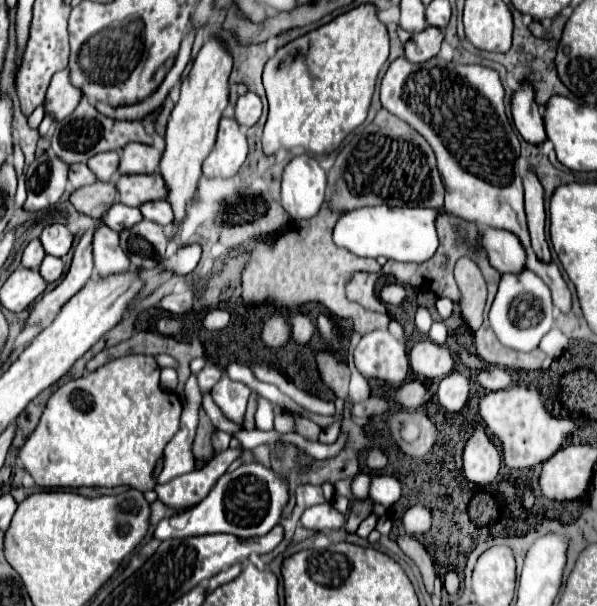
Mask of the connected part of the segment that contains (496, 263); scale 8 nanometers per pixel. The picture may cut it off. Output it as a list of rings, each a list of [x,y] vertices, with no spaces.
[[[494,228],[480,230],[478,246],[486,252],[490,264],[500,274],[518,272],[518,268],[524,268],[526,252],[522,250],[518,236],[514,236],[506,230],[494,230]]]

